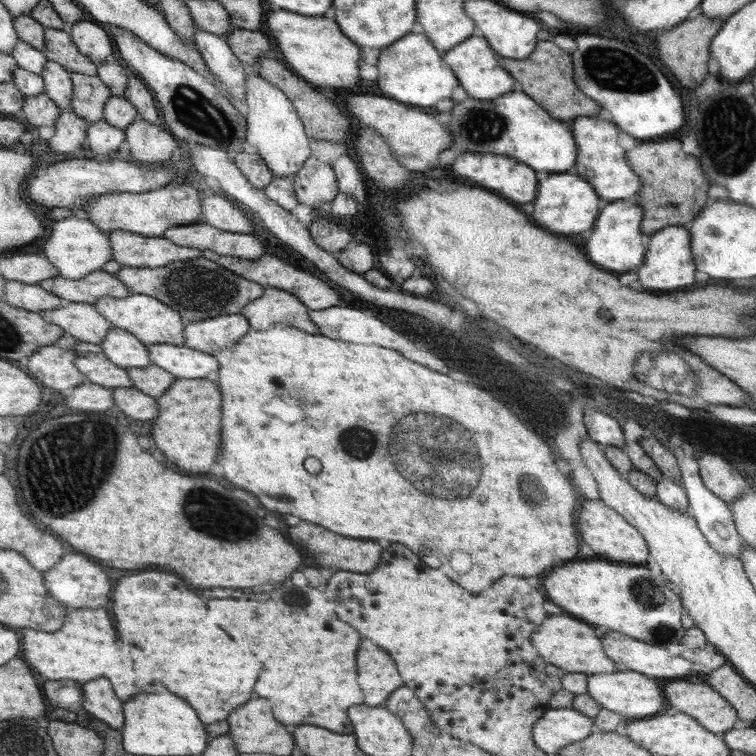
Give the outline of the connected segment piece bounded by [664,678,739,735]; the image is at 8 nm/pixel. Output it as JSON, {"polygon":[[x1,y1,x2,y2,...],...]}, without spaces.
{"polygon":[[683,678,671,679,666,681,664,689,665,699,669,701,669,707,676,708,678,712,694,717,710,732,722,735,726,731,734,729,734,723,739,719,737,709,721,693,706,683,695,684]]}

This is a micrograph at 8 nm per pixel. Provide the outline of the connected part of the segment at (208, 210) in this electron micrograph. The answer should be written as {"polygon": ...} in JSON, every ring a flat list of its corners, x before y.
{"polygon":[[203,193,202,213,204,215,202,215,200,222,213,225,218,230,252,234,253,228,250,225,250,220,230,199,227,200,216,194]]}

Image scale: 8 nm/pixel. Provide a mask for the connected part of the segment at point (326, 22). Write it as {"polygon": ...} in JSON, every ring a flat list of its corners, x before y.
{"polygon":[[270,9,265,14,263,24,262,30,277,40,278,50,285,56,289,68,310,84,342,92,353,88,358,82,361,47,341,31,340,25,330,14,304,16,297,12]]}

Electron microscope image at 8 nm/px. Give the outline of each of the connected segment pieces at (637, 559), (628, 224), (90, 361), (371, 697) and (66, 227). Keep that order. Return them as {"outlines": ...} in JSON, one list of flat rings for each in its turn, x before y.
{"outlines":[[[599,498,586,499,578,511,578,528,582,528,582,540,588,550,594,550,598,558,612,560,614,563,629,563,632,565,646,566,649,555,648,541,643,533,630,524,621,513,616,512,609,505,604,504]],[[618,200,602,204,600,215,592,227,592,234,584,242,586,252,590,252,590,260,598,264,598,268,614,270,614,272,628,272,644,263,647,255,648,237,642,231,644,208,634,200]],[[82,352,76,358,77,368,85,373,88,381,104,388,130,388,133,379,127,369,114,364,104,353]],[[362,638,362,650,358,650,358,668,362,668,362,688,366,688,364,704,384,706,390,695,402,687,402,678,394,660,380,650,369,638]],[[75,216,56,221,43,247,44,256,52,261,60,275,68,280,80,280,86,275,100,271,114,255,108,232,102,232,93,221]]]}

